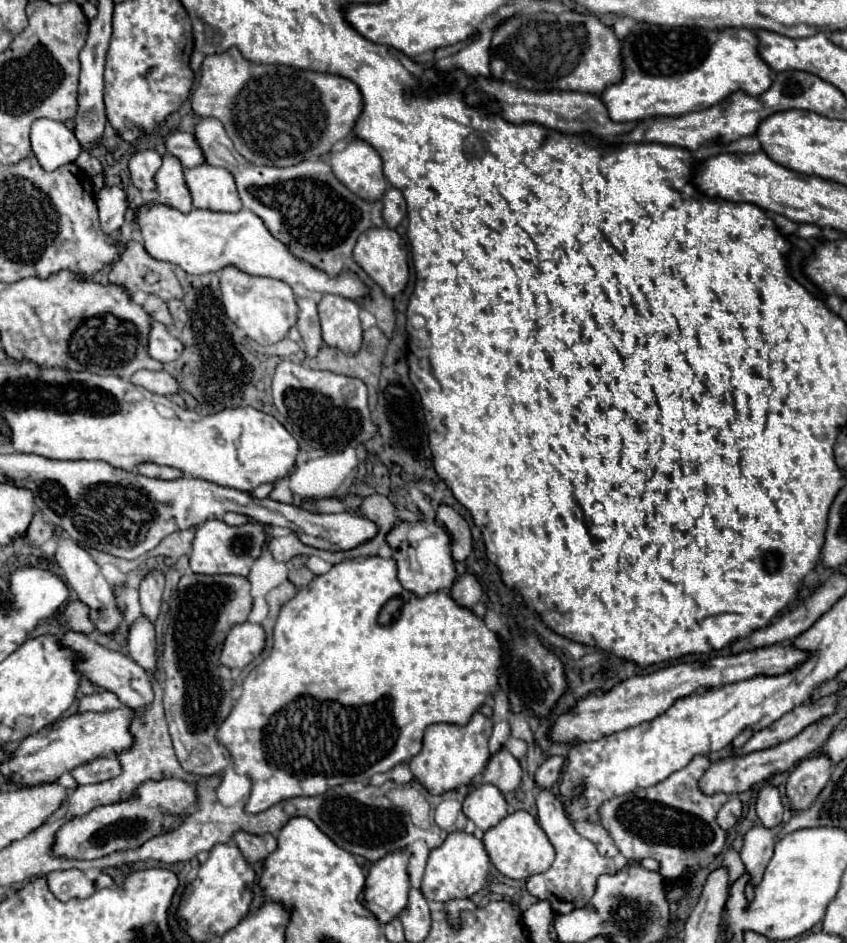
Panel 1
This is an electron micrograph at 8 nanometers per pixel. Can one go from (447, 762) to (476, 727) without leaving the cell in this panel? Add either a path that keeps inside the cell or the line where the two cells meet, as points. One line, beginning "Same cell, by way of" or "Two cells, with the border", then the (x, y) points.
Same cell, by way of (458, 757), (467, 739)

